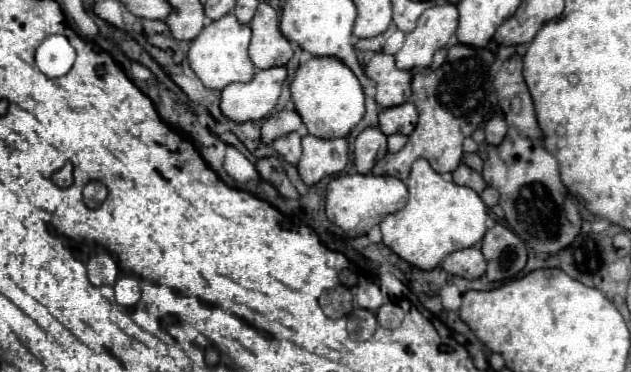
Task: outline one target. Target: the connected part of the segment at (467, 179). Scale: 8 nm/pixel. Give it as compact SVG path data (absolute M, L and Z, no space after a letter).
M458 165L458 169L452 173L452 177L454 177L454 183L456 185L466 185L466 187L470 187L470 189L474 189L476 193L482 193L484 189L486 189L486 183L484 183L484 179L482 179L482 175L480 173L476 173L476 171L472 171L468 165Z

